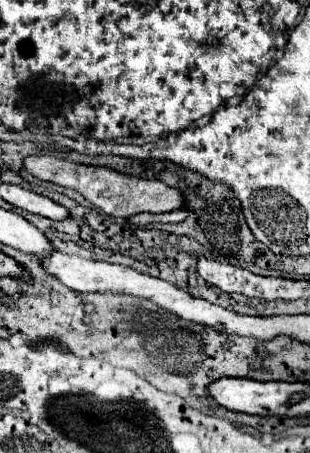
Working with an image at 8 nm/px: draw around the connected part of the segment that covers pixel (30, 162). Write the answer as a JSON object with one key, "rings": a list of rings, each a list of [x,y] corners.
{"rings":[[[30,155],[24,159],[24,167],[28,173],[32,173],[34,177],[38,177],[42,181],[52,181],[56,185],[70,187],[70,189],[82,193],[94,207],[98,207],[100,211],[104,211],[106,215],[112,215],[112,217],[124,217],[126,219],[126,217],[132,217],[132,215],[144,213],[144,211],[166,213],[166,211],[180,209],[184,205],[182,193],[174,187],[168,187],[162,181],[140,179],[140,177],[124,175],[124,173],[118,173],[118,171],[106,169],[106,167],[82,165],[82,163],[58,159],[52,155]]]}

